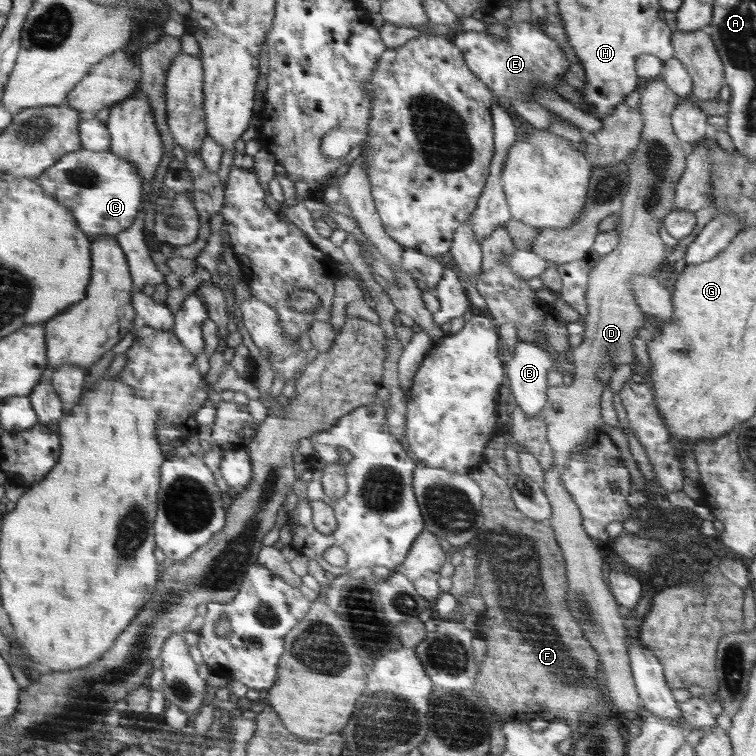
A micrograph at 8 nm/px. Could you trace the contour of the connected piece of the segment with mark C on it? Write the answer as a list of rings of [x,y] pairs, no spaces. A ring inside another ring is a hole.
[[[80,148],[73,153],[68,153],[56,165],[50,166],[44,173],[36,177],[42,188],[50,193],[61,205],[74,214],[78,226],[86,233],[86,238],[91,241],[97,236],[118,236],[118,233],[127,230],[136,220],[138,210],[145,205],[146,188],[137,171],[137,168],[120,155],[112,151],[94,152]]]

